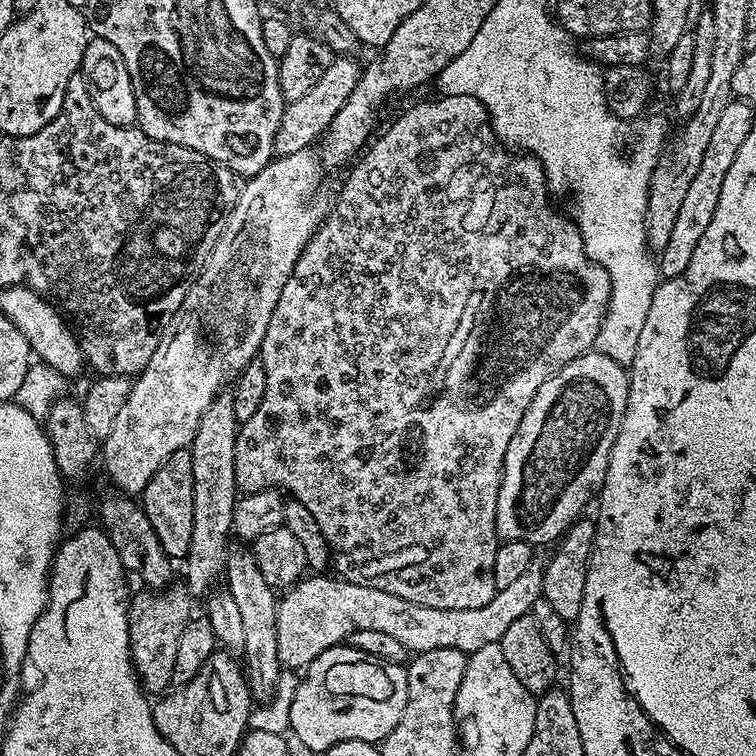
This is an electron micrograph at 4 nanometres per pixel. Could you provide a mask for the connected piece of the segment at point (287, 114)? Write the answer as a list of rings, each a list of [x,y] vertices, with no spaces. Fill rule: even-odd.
[[[351,57],[333,59],[330,70],[326,70],[326,74],[322,74],[322,79],[315,84],[314,90],[310,90],[310,94],[297,100],[287,101],[284,105],[282,122],[278,122],[278,134],[274,134],[273,153],[277,157],[299,152],[307,153],[308,147],[312,143],[315,145],[328,131],[330,122],[334,122],[334,118],[338,118],[338,110],[342,110],[342,106],[346,106],[346,98],[350,98],[350,94],[354,94],[354,86],[358,86],[361,71],[361,65],[356,65]]]

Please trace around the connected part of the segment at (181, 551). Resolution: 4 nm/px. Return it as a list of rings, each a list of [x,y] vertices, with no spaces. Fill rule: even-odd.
[[[179,448],[150,478],[142,493],[142,507],[166,556],[187,557],[194,534],[194,462],[188,448]]]

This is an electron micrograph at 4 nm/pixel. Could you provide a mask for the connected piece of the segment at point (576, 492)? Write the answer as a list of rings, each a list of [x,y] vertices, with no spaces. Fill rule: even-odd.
[[[589,350],[584,355],[574,358],[574,362],[570,362],[564,369],[556,373],[555,376],[551,376],[546,382],[542,382],[542,386],[534,394],[534,398],[530,402],[526,414],[522,414],[522,422],[518,426],[518,430],[510,438],[510,444],[506,446],[504,467],[500,470],[500,489],[498,490],[498,506],[496,507],[496,534],[501,541],[517,540],[518,542],[526,542],[533,546],[544,544],[547,540],[559,541],[569,525],[583,513],[580,511],[587,506],[588,499],[591,496],[593,499],[594,493],[604,483],[604,475],[608,469],[608,459],[612,453],[616,435],[622,426],[624,411],[628,405],[629,379],[630,376],[626,371],[625,365],[606,358],[606,354]]]

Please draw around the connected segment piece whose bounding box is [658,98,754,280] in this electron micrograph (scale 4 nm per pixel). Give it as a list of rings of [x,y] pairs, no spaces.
[[[733,98],[726,110],[722,110],[719,121],[706,145],[706,154],[702,154],[702,166],[698,166],[698,174],[694,174],[694,182],[690,182],[690,190],[678,210],[678,219],[674,221],[674,231],[670,233],[670,242],[666,242],[666,250],[658,253],[658,272],[665,280],[674,278],[690,266],[690,258],[694,254],[694,246],[698,246],[702,234],[706,234],[706,226],[710,226],[710,218],[714,218],[714,210],[718,210],[718,194],[722,194],[722,181],[730,170],[734,158],[738,158],[738,150],[742,150],[742,142],[746,142],[746,134],[754,127],[754,109],[741,100]]]

